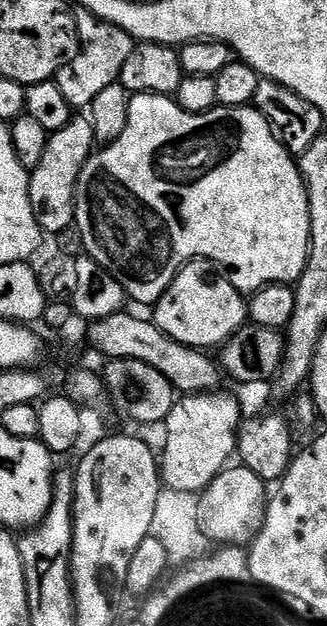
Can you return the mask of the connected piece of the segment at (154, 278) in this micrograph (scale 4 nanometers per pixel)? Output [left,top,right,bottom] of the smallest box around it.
[75,93,309,306]

